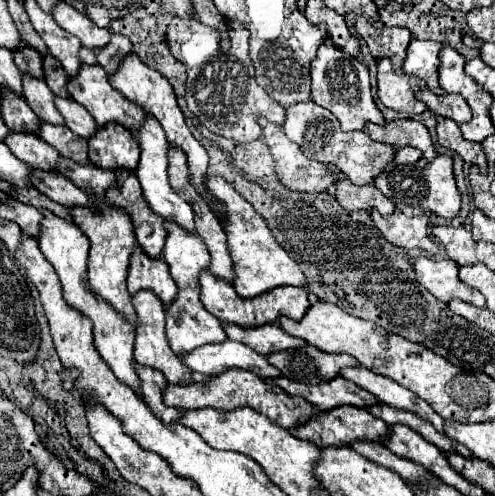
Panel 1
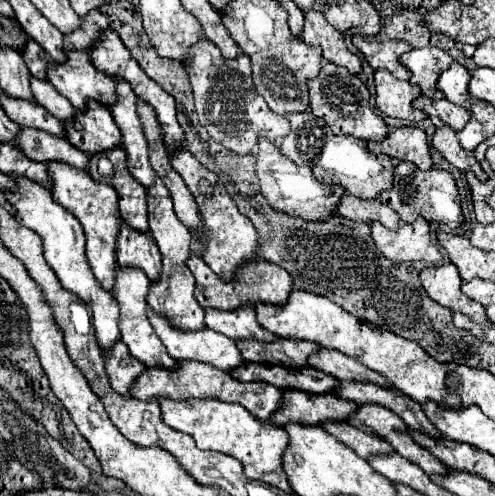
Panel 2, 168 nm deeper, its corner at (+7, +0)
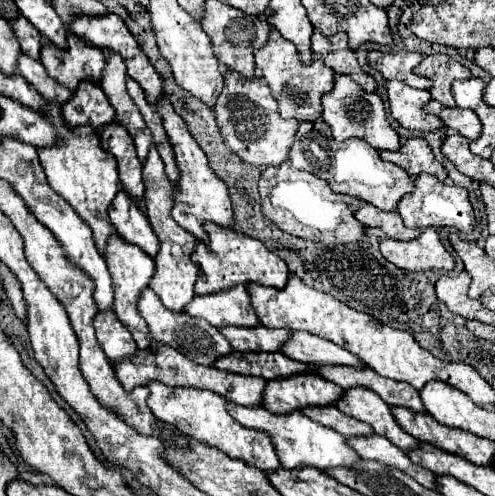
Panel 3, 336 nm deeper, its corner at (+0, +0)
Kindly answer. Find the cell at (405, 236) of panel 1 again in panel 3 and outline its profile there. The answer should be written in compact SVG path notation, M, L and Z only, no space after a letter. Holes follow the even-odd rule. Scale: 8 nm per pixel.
M423 228L419 238L407 242L385 238L381 240L381 254L391 264L411 272L429 270L429 268L439 268L449 272L455 266L453 256L445 250L437 230L433 228Z

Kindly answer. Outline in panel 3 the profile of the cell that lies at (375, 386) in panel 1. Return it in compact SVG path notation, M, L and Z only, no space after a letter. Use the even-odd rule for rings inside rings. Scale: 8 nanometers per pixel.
M293 332L295 340L283 348L283 354L291 360L305 362L305 364L321 364L321 366L351 366L351 368L365 368L365 364L351 354L349 350L323 340L309 332Z

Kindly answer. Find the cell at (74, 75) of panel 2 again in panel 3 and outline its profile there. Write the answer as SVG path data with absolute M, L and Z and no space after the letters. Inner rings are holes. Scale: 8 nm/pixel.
M73 34L67 42L67 50L59 50L51 42L43 44L41 62L49 76L65 88L69 88L71 92L77 92L77 86L83 80L99 84L103 68L107 64L105 54L97 48L91 48L89 44L83 44L83 40L79 40Z

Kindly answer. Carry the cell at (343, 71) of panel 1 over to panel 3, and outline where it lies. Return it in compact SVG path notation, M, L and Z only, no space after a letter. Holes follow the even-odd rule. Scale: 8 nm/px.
M335 74L335 86L329 94L323 94L323 120L331 126L335 140L347 140L347 138L363 138L377 150L397 150L399 148L399 136L391 128L385 116L385 108L381 98L373 92L365 92L359 84L351 80L351 76Z

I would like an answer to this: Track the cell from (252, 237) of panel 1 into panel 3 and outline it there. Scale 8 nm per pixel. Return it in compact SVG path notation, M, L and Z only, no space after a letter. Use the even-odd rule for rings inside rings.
M163 98L159 102L157 110L163 118L165 132L169 136L171 146L173 146L173 152L175 152L175 162L181 170L181 180L175 188L175 206L173 206L171 216L175 218L175 222L179 226L183 226L187 232L191 232L197 240L207 240L209 238L207 232L205 232L205 222L213 222L221 228L235 228L233 206L231 206L231 198L229 198L229 192L227 192L227 184L209 168L205 152L199 148L199 144L189 134L183 118L175 114L169 100Z

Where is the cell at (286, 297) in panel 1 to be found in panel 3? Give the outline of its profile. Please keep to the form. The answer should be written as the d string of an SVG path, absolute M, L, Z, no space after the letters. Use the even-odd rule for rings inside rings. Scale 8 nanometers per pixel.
M207 224L207 234L209 234L209 244L199 242L195 252L191 254L191 260L199 268L199 280L195 284L195 294L205 296L205 294L215 294L221 290L235 288L239 284L261 284L261 286L273 286L273 288L285 288L289 280L289 270L287 264L267 250L259 240L249 238L241 232L235 230L225 230L215 224Z

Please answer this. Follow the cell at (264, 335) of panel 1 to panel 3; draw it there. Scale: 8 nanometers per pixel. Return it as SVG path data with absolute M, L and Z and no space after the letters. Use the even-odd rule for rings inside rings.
M245 286L223 290L211 296L197 296L191 304L187 304L187 314L205 318L215 328L259 326L259 320L255 316L255 310L251 306L251 298Z

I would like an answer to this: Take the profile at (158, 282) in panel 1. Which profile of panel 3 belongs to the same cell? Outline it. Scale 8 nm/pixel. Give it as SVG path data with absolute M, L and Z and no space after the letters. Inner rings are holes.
M119 190L115 200L111 202L109 216L111 216L111 222L117 230L117 234L127 244L139 246L151 258L157 256L157 252L159 252L157 234L153 232L147 216L139 210L139 206L133 200L129 200L129 196L123 190Z

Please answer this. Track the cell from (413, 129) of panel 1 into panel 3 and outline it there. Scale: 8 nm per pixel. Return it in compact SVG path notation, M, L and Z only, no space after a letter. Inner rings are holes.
M415 136L409 138L401 144L399 152L391 152L391 150L381 150L379 156L383 160L389 160L393 164L399 164L403 170L407 170L409 176L417 176L421 172L433 174L439 180L447 178L447 170L441 166L441 162L437 162L437 158L433 156L429 144L425 138Z

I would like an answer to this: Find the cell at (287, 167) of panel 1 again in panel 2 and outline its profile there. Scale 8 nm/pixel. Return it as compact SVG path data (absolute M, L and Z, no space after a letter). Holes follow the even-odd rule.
M262 138L258 144L256 176L262 196L268 200L270 208L274 208L276 212L298 216L302 220L328 220L334 208L340 204L340 198L346 194L342 186L326 186L318 182L308 166L296 166L276 148L276 144L268 142L266 138Z

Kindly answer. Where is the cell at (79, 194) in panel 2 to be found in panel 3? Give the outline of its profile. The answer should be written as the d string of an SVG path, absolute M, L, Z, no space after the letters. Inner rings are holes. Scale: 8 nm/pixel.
M51 104L51 108L55 108L53 124L59 126L59 132L63 132L63 136L67 136L67 144L59 144L59 148L39 148L37 152L41 166L51 188L63 200L67 200L73 210L91 226L95 246L99 254L105 254L107 240L115 234L115 226L107 216L107 210L119 192L119 172L115 168L115 158L111 158L111 154L101 148L97 132L91 132L91 128L75 128L75 132L71 132L63 124L63 120L59 120L61 108L57 104Z

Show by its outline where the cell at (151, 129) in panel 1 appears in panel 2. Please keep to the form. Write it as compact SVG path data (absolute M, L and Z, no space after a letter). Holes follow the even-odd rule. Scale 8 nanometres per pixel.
M122 78L116 80L116 104L112 104L110 112L122 132L122 146L128 154L128 170L130 174L144 186L154 184L154 170L148 162L148 142L142 132L140 118L136 114L136 94Z

